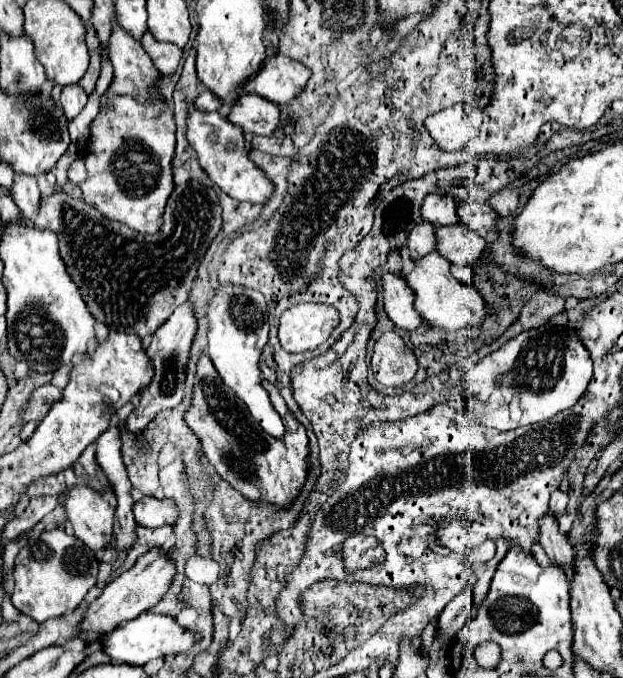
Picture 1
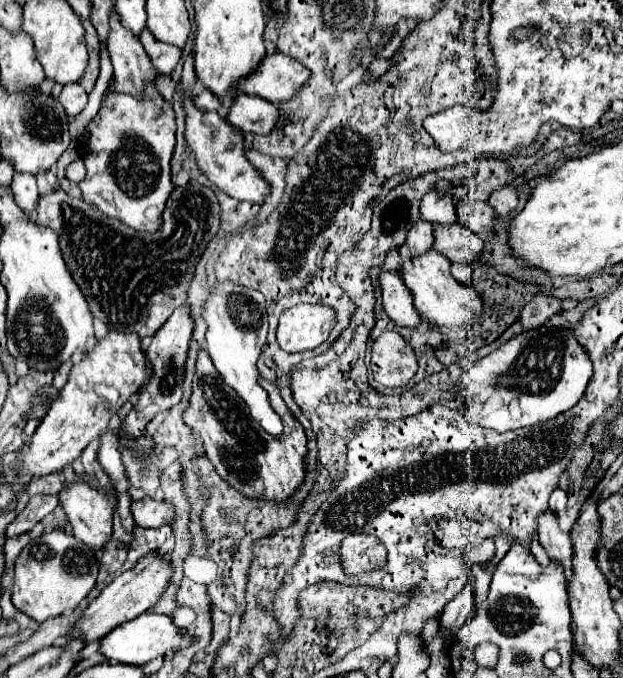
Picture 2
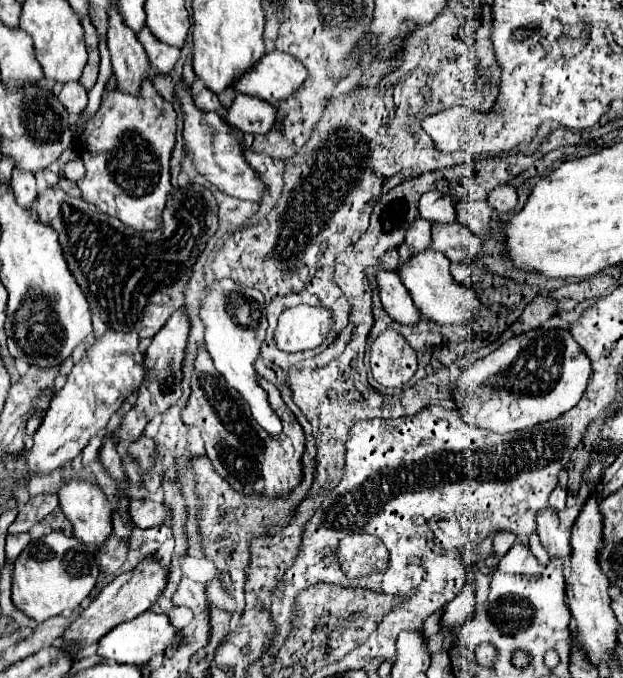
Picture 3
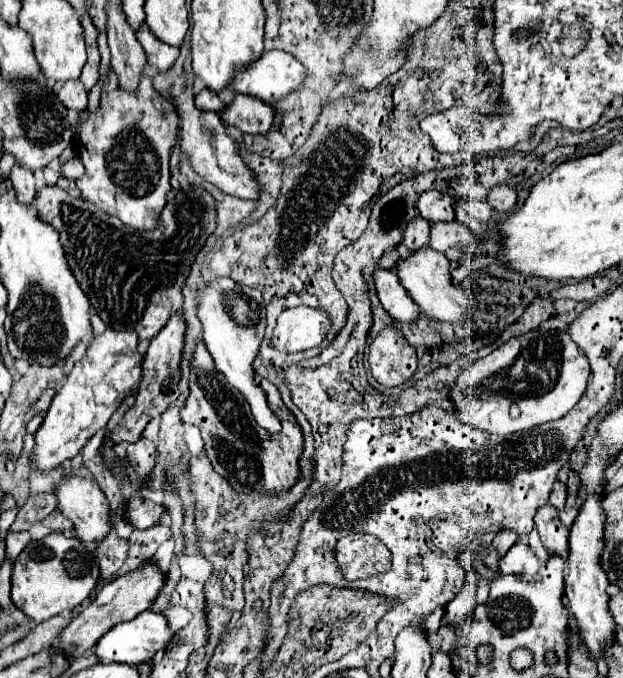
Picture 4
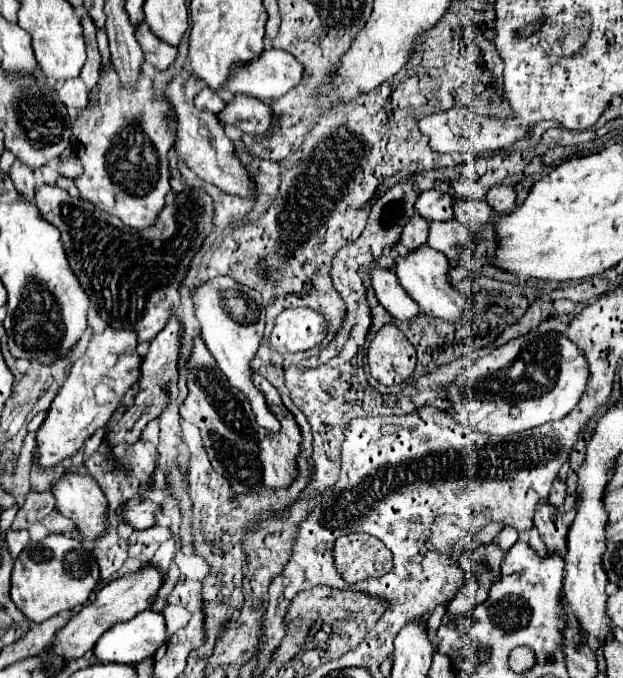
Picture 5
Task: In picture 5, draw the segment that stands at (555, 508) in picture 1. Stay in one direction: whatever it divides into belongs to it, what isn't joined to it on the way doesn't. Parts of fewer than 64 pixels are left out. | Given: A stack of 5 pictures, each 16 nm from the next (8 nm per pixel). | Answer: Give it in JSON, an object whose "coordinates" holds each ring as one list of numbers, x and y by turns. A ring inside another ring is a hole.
{"coordinates":[[556,476,554,484,552,484,552,490,550,490,550,498,548,498,548,502,560,508,560,506,564,504,564,498,566,498,566,484]]}

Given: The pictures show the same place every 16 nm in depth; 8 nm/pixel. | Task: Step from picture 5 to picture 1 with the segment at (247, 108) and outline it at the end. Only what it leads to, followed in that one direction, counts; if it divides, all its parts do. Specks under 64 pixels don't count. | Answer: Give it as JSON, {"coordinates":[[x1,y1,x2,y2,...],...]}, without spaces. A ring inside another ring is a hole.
{"coordinates":[[240,94,232,104,228,120,244,132,268,136,278,126,280,108,270,100,262,100,262,96]]}

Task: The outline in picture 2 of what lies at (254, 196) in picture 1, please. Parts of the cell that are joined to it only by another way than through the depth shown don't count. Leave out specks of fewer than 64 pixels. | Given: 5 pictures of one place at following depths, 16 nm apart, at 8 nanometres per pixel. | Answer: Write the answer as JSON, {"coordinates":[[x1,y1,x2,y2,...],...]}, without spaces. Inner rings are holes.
{"coordinates":[[186,94,182,98,182,104,186,112,184,140,186,140,186,146,194,152,198,170,228,196,238,198,238,200,250,200,254,204,262,204,264,196,270,192,270,186,264,182,262,174,246,160,242,132,234,128,232,124,228,124,218,112,200,112]]}

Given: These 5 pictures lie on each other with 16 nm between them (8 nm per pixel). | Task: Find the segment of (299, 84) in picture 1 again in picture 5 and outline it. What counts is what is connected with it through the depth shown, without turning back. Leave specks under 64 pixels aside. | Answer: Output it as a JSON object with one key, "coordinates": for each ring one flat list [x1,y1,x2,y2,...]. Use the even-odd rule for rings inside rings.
{"coordinates":[[270,48,270,50,264,50,256,60,248,62,248,64,234,64,234,70,232,70,230,78,226,80,224,88,230,90,232,94,254,96,254,98,270,104,272,100,284,96,290,88,300,84,302,74,304,74,304,68,300,62,294,60,292,54,278,50,278,48]]}

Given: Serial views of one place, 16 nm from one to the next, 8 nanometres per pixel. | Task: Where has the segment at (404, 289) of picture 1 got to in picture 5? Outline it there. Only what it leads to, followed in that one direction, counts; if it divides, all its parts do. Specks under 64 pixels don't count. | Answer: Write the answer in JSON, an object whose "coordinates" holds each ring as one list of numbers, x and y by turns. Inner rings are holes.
{"coordinates":[[372,268,368,276,378,302,390,312,392,318,408,322,410,318,418,316,420,312,418,304,400,286,400,282,396,280,396,274,390,268]]}

